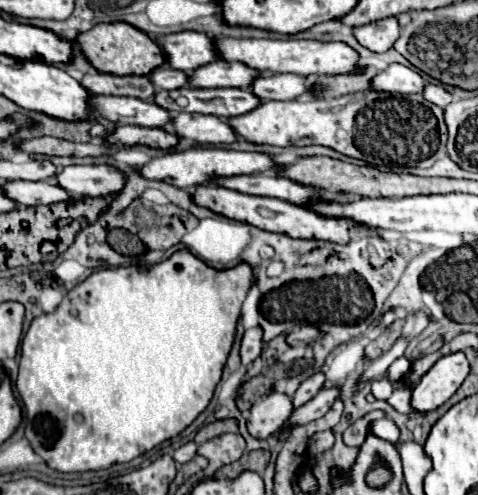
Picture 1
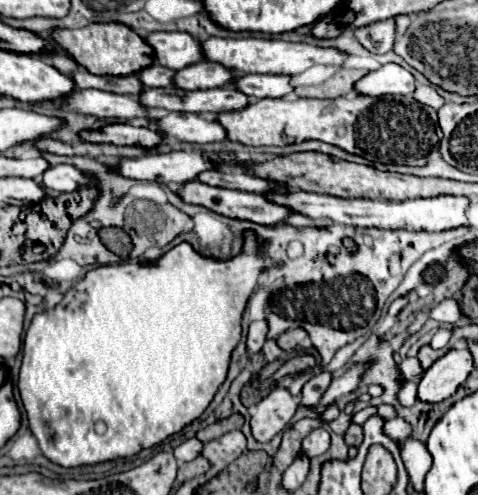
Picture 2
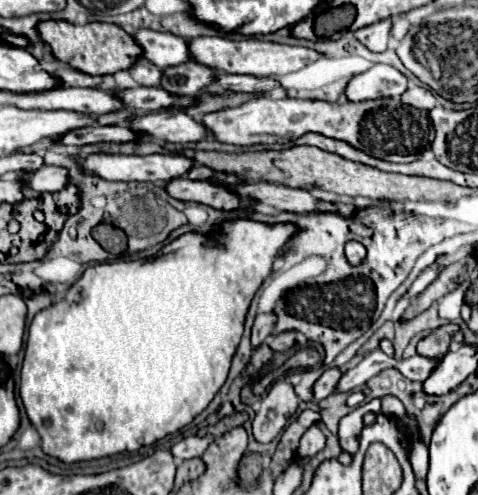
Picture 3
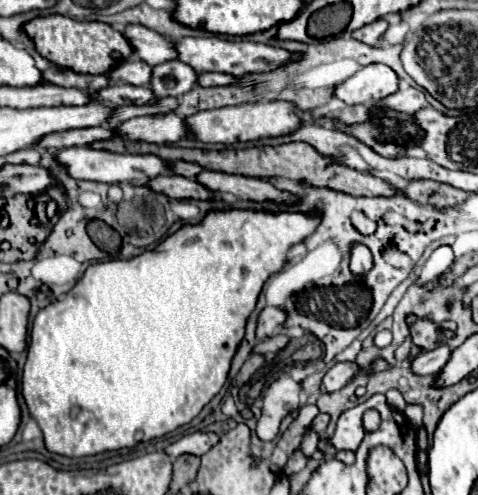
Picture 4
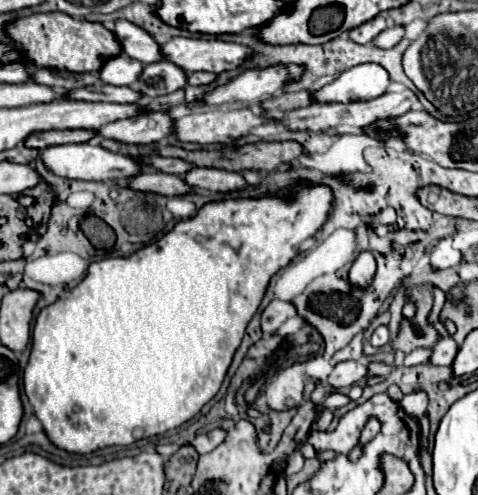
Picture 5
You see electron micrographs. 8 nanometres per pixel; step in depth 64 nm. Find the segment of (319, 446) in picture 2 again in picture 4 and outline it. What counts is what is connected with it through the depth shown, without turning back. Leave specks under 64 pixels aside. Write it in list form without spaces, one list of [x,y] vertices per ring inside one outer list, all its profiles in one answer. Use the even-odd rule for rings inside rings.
[[[310,430],[310,432],[306,432],[306,436],[304,436],[304,440],[302,440],[302,446],[300,446],[300,450],[302,450],[302,454],[304,456],[312,456],[316,450],[318,450],[318,434],[314,432],[314,430]]]

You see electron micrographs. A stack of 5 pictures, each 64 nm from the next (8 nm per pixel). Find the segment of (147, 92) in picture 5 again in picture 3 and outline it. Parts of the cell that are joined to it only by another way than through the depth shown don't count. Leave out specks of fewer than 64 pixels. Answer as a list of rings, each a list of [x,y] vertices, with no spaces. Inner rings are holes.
[[[194,60],[178,64],[176,68],[164,68],[164,76],[160,78],[160,88],[164,88],[172,96],[192,96],[198,90],[212,86],[216,72],[208,66],[202,66]]]

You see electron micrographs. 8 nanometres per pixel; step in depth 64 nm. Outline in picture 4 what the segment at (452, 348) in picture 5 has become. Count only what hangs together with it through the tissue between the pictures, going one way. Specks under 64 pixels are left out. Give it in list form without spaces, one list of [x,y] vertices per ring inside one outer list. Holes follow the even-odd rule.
[[[442,344],[430,352],[420,352],[416,356],[416,360],[412,362],[412,370],[416,374],[432,374],[432,372],[440,372],[446,362],[450,360],[450,354],[452,354],[452,348],[448,344]]]

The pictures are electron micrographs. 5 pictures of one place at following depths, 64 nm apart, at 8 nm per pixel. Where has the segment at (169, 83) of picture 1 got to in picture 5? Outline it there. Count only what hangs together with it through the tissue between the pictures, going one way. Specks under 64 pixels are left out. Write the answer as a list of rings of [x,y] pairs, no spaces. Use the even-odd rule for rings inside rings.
[[[126,54],[114,56],[112,60],[106,60],[98,72],[100,82],[114,84],[114,86],[132,86],[142,72],[142,64],[138,60],[132,60]]]

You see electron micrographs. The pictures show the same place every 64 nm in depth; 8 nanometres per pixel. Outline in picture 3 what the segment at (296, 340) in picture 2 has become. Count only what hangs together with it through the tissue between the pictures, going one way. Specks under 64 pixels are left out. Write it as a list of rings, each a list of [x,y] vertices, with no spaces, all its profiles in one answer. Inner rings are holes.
[[[286,331],[274,336],[268,346],[274,350],[274,352],[285,353],[296,343],[296,336],[294,331]]]

